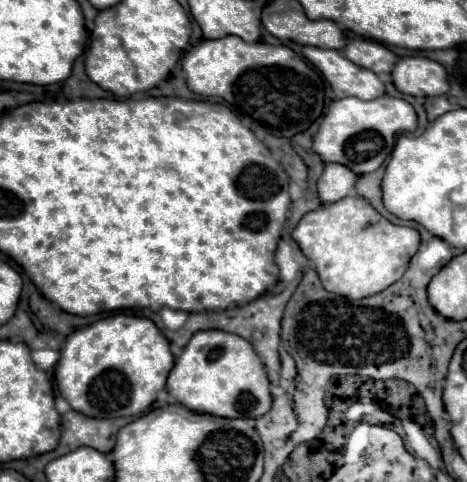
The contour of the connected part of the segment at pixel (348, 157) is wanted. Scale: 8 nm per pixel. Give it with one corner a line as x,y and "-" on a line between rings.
380,96
376,100
342,98
334,100
322,118
320,130
314,138
314,150
324,162
338,162
348,166
354,174
362,176
374,172
392,154
394,140
402,132
414,132
418,126
416,110
410,102
392,96

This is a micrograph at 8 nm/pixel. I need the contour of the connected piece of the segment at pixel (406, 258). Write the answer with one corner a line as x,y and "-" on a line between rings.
348,196
340,202
322,204
318,210
308,212
292,232
292,238
298,242
302,254
314,262
322,286
328,292
346,296
350,300
362,300
372,294
386,290
390,284
398,282
404,276
404,268
410,264
410,258
418,252
420,234
416,228
410,226
396,226
390,224
382,214
378,214
372,204
362,196

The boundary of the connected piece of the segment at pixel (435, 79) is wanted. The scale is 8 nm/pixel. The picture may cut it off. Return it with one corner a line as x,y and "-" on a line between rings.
422,56
400,58
392,70
392,78
394,86
410,96
440,96
450,90
446,68

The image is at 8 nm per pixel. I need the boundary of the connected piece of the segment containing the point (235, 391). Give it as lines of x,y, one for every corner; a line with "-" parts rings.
224,330
196,332
172,368
166,390
186,408
224,418
260,418
272,408
266,368
244,338

